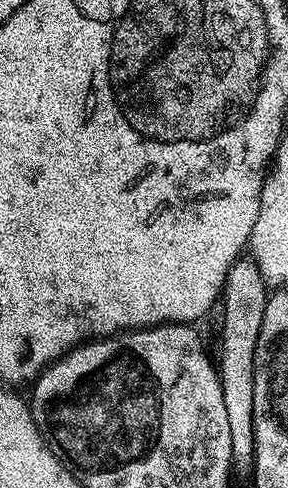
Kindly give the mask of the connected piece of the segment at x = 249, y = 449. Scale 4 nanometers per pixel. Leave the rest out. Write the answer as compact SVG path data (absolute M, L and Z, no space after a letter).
M238 259L234 261L233 266L229 269L229 274L225 280L223 296L219 301L219 310L221 309L221 365L219 361L219 376L221 378L221 390L223 391L223 407L227 411L227 423L231 423L231 451L234 458L238 462L252 462L253 448L255 447L255 439L253 438L253 412L255 411L255 391L253 390L253 360L255 359L255 343L259 335L259 327L263 327L263 311L267 300L267 283L263 279L263 275L259 271L256 261L252 259Z

